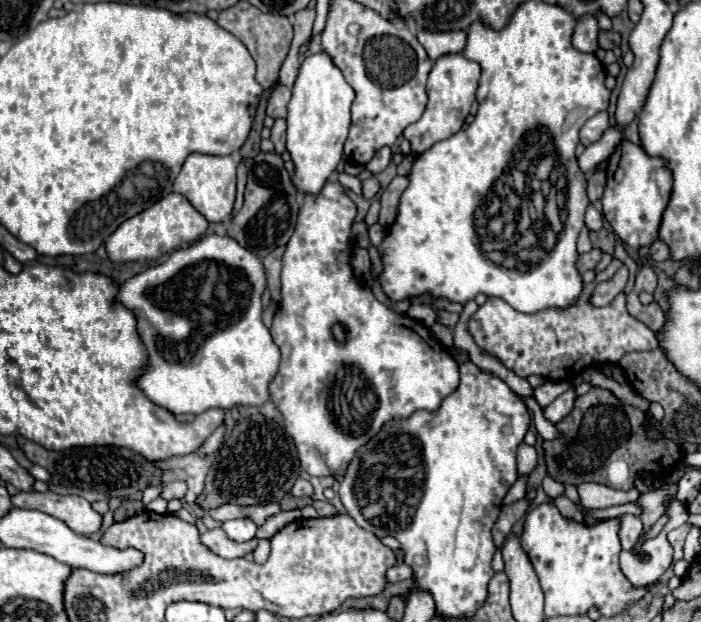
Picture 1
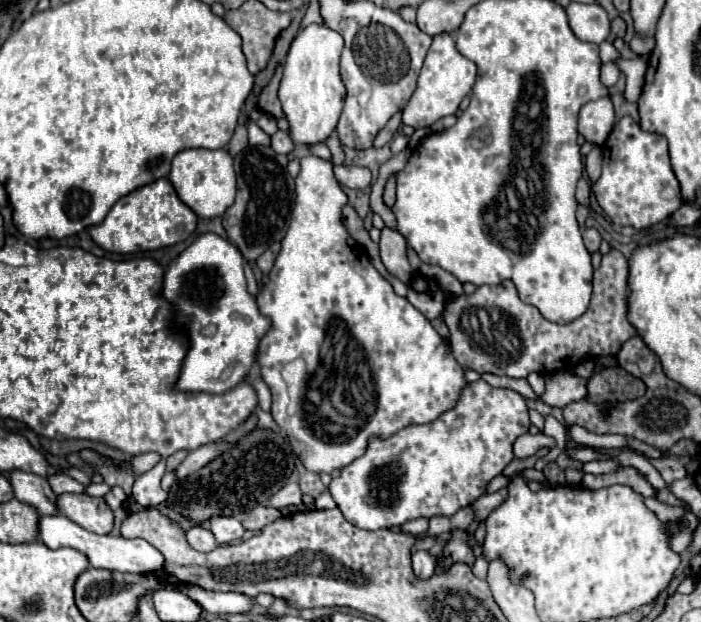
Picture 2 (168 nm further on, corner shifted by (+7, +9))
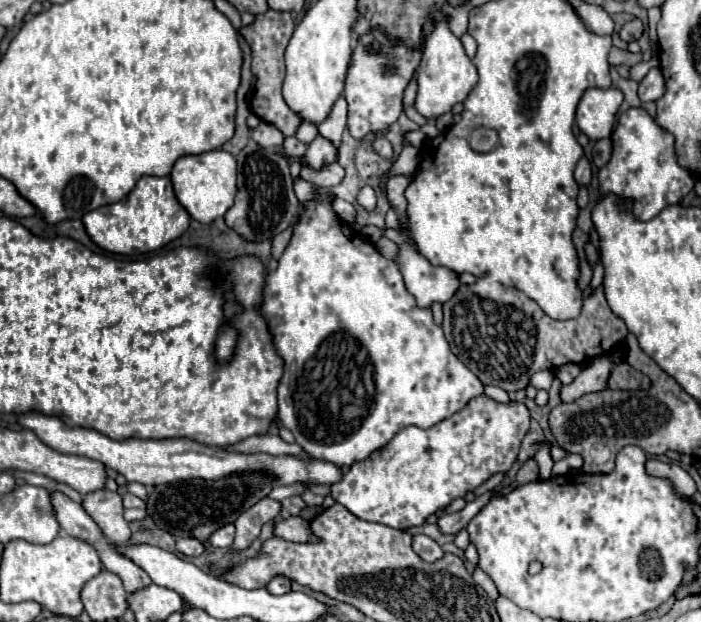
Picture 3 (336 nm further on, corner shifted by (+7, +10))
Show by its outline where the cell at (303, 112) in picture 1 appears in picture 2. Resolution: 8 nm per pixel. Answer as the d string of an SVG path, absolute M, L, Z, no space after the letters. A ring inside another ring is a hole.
M323 24L307 26L289 48L279 88L279 100L283 104L283 114L289 120L289 136L297 146L311 148L321 144L333 134L337 126L345 100L345 84L339 76L341 48L341 34L329 30Z

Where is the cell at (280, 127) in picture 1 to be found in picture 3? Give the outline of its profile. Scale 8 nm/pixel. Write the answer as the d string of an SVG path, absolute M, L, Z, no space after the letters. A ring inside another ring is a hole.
M287 137L283 143L285 153L289 153L289 157L303 157L307 151L307 145L301 143L297 137Z

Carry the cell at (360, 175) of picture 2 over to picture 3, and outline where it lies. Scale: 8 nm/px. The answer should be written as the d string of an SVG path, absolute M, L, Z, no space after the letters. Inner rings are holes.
M335 161L319 171L307 167L307 165L301 165L301 179L313 183L317 189L331 189L335 185L339 185L345 177L345 171L341 169L341 165Z

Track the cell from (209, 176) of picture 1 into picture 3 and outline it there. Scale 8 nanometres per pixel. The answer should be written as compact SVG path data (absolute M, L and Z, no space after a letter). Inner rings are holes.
M223 149L207 151L201 155L187 155L181 157L171 171L171 181L175 187L175 195L185 211L199 223L211 223L217 217L223 217L225 211L233 205L235 197L235 157Z

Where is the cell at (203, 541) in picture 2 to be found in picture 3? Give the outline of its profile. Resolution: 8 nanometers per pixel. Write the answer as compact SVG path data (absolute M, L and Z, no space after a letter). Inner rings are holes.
M193 537L189 539L177 539L177 551L187 557L199 557L205 551L205 545Z

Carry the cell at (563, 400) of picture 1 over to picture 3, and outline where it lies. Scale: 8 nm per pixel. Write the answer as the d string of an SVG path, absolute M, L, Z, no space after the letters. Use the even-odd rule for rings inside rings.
M595 357L591 361L591 365L587 365L571 385L561 387L561 399L565 403L571 403L585 393L607 389L607 379L611 375L611 365L613 363L607 357Z

